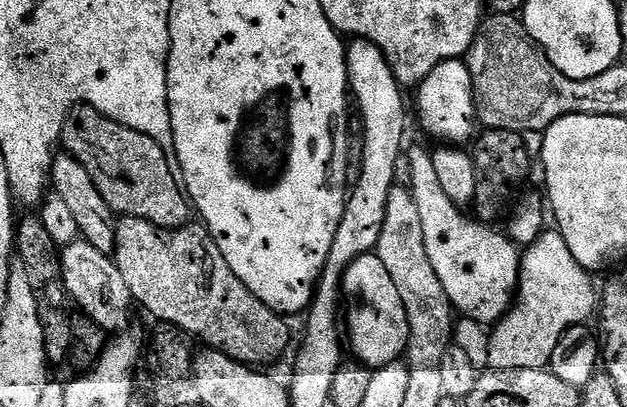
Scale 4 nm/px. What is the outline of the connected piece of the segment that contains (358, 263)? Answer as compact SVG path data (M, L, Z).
M375 253L358 257L346 269L344 286L342 288L342 303L346 308L346 339L352 342L352 351L357 355L359 362L369 369L385 367L397 362L405 354L408 346L408 318L406 305L402 305L402 293L398 293L398 285L386 273L386 265Z

